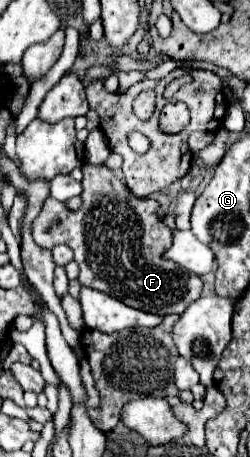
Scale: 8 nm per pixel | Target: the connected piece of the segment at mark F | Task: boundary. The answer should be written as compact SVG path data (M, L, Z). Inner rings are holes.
M84 162L82 172L82 208L70 212L66 204L48 198L32 226L36 244L42 248L52 248L60 242L68 244L80 266L78 280L82 286L106 292L126 306L144 312L160 316L182 314L200 298L202 280L164 258L164 252L172 244L172 230L158 216L160 202L134 196L104 164L94 166Z

